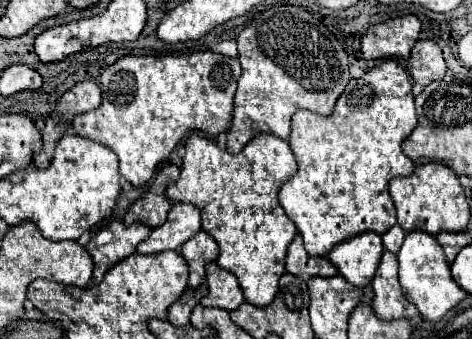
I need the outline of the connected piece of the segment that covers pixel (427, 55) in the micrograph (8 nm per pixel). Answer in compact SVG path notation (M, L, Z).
M429 38L419 40L413 46L407 66L409 66L413 82L417 82L421 86L431 84L433 80L441 80L447 70L441 48L437 46L437 42L433 42Z

